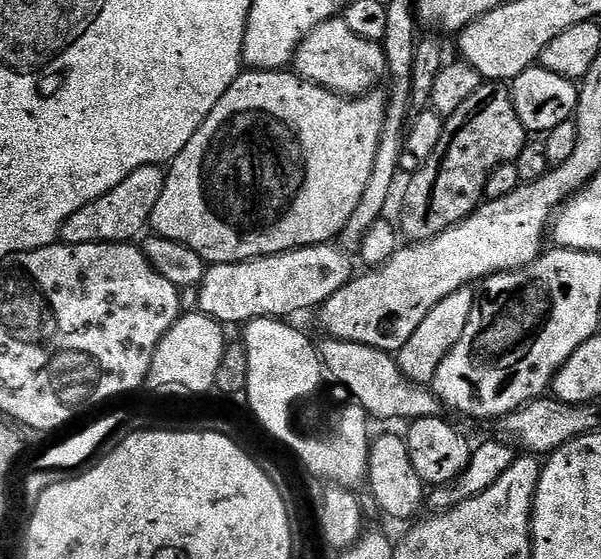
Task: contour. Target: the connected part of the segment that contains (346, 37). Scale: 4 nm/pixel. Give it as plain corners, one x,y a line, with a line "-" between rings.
342,16
330,18
316,27
300,44
292,66
302,78
323,86
325,90
347,96
371,93
377,87
374,85
388,74
385,49
372,40
364,40
364,36
356,36

